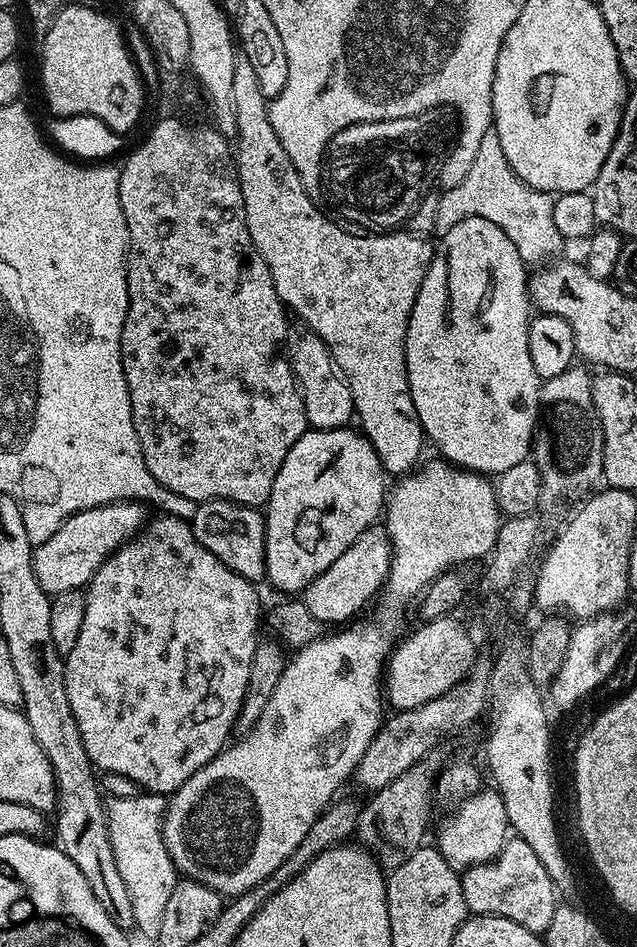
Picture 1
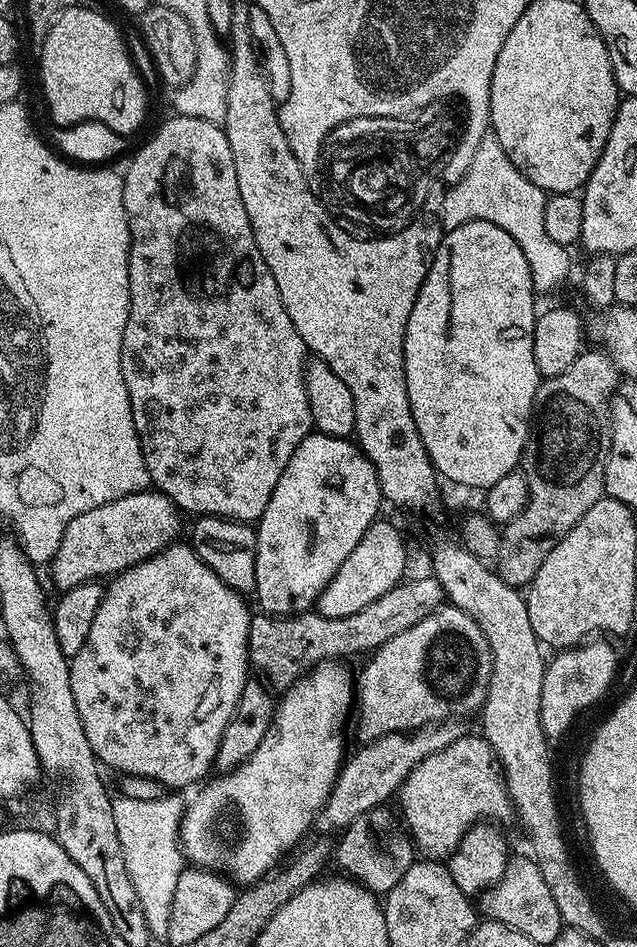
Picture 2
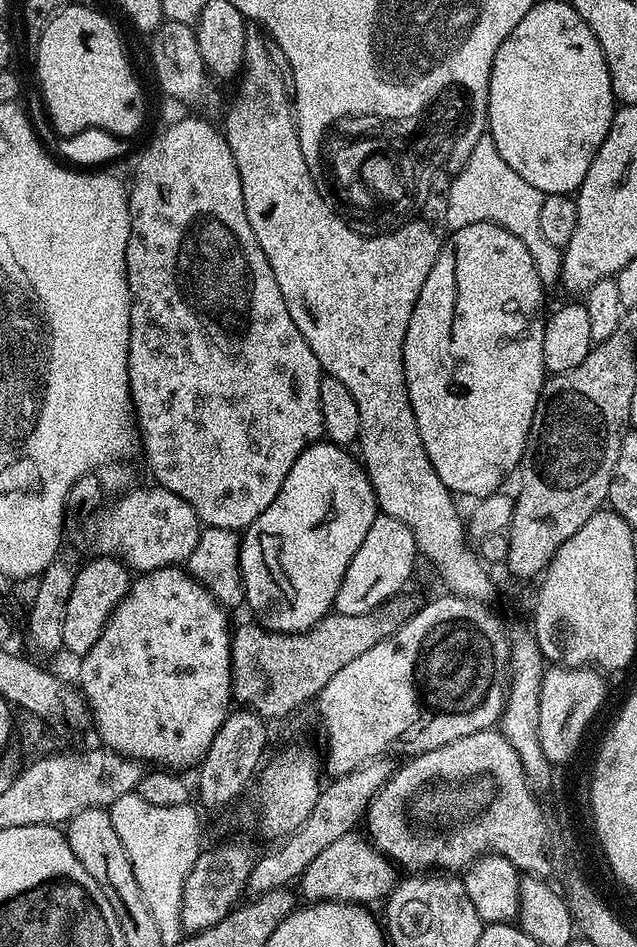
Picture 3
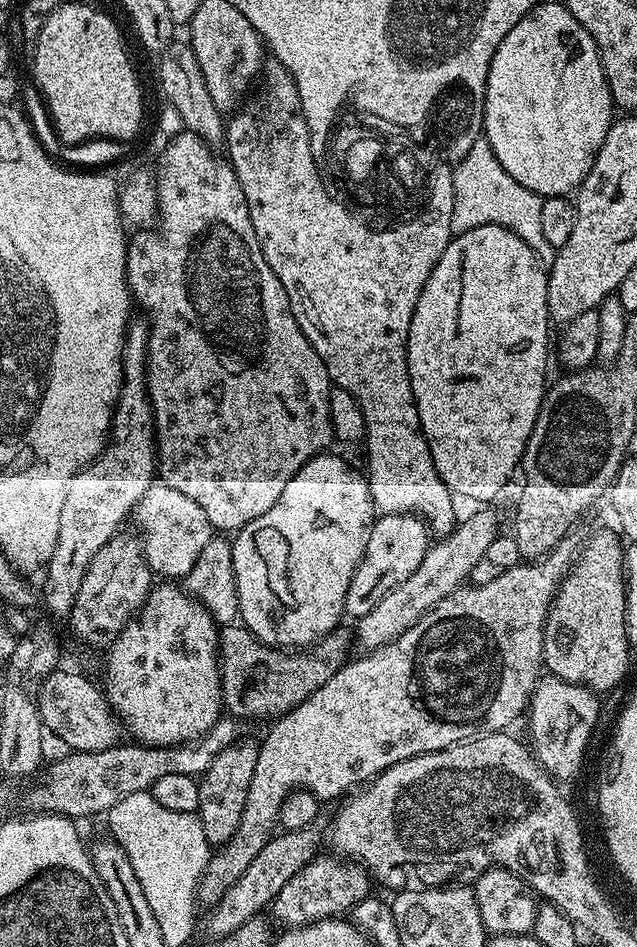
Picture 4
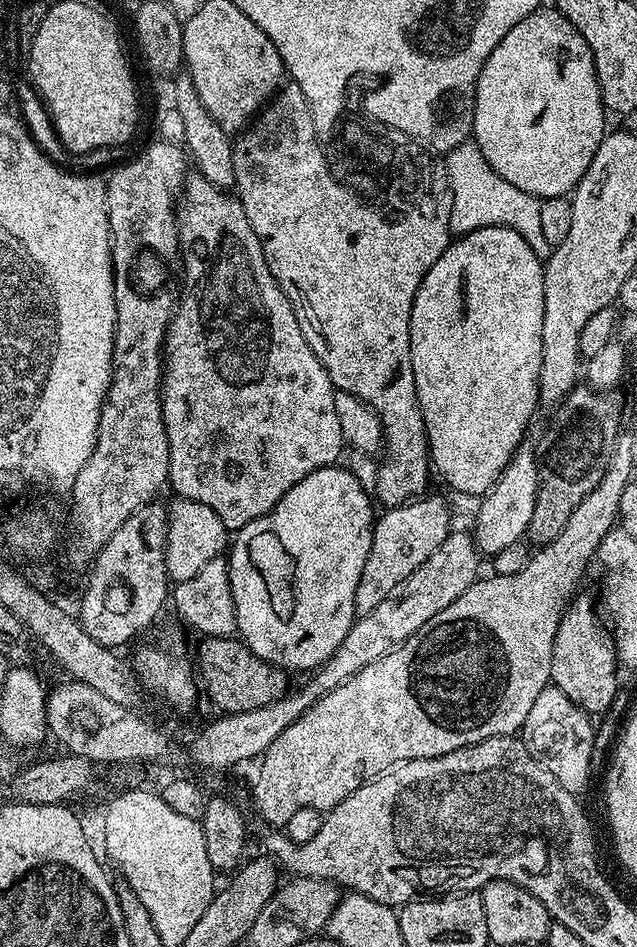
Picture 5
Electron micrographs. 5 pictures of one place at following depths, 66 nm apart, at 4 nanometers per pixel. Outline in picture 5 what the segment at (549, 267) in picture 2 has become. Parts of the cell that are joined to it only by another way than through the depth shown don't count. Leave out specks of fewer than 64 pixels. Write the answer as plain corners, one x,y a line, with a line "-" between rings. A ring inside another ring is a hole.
471,138
454,146
454,150
450,150
447,156
443,157
443,161
448,175
448,191
452,193
448,217
453,237
462,237
479,228
509,228
514,230
514,234
522,234
522,238
526,238
526,242
541,262
547,261
554,245
546,242
542,234
541,197
526,194
526,190
518,190
518,186
506,182
506,178
502,178
502,174
498,174
498,170
494,170
494,166
486,162
482,150

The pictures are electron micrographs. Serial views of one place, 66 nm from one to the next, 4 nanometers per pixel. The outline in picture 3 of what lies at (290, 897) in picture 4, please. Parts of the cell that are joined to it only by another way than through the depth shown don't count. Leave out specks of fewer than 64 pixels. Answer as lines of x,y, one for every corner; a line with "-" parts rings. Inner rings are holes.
353,830
343,835
342,848
348,852
340,852
337,846
326,846
325,850
310,862
298,881
298,887
305,901
355,903
368,906
371,905
370,902
387,899
398,882
397,867
393,861
372,847
361,833
360,835
358,833
359,831

